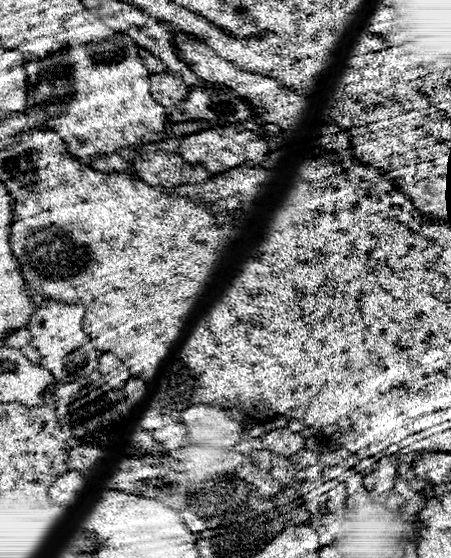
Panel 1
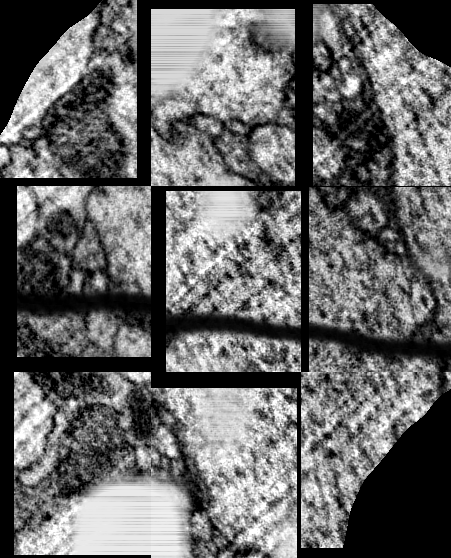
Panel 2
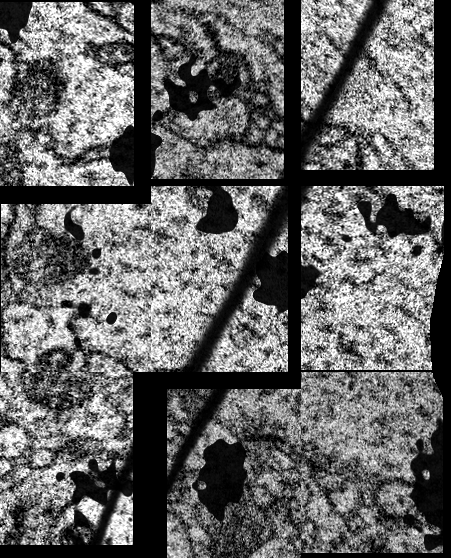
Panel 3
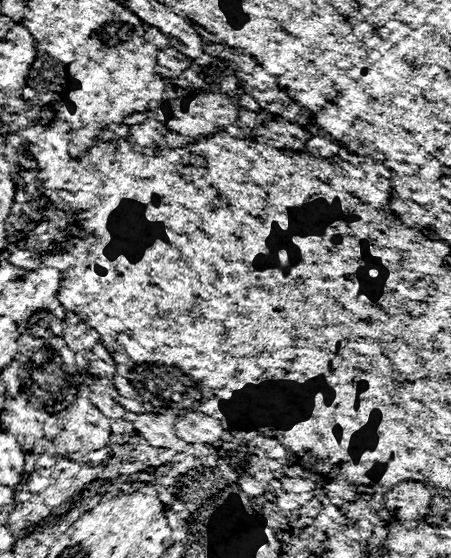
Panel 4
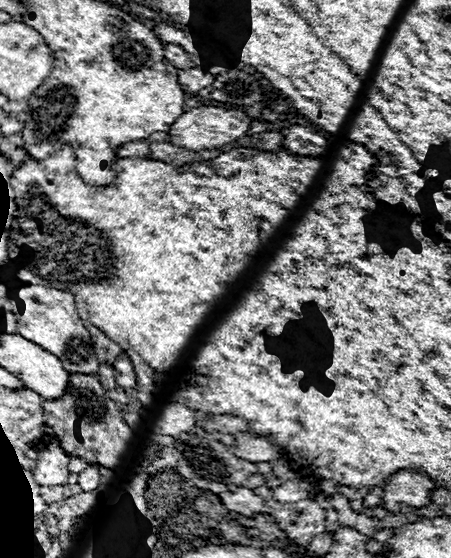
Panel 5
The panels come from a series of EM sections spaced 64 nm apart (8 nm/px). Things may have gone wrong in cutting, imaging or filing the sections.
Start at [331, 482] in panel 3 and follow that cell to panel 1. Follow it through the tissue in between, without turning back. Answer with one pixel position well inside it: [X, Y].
[364, 466]

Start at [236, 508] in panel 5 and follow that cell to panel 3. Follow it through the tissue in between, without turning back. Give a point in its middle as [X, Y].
[260, 495]

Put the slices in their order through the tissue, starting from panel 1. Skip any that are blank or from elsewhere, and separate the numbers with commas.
1, 3, 4, 2, 5

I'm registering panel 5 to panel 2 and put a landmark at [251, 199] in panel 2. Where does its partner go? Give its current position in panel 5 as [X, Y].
[191, 187]

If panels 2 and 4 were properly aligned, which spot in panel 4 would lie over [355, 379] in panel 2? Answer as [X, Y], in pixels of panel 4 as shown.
[408, 310]

